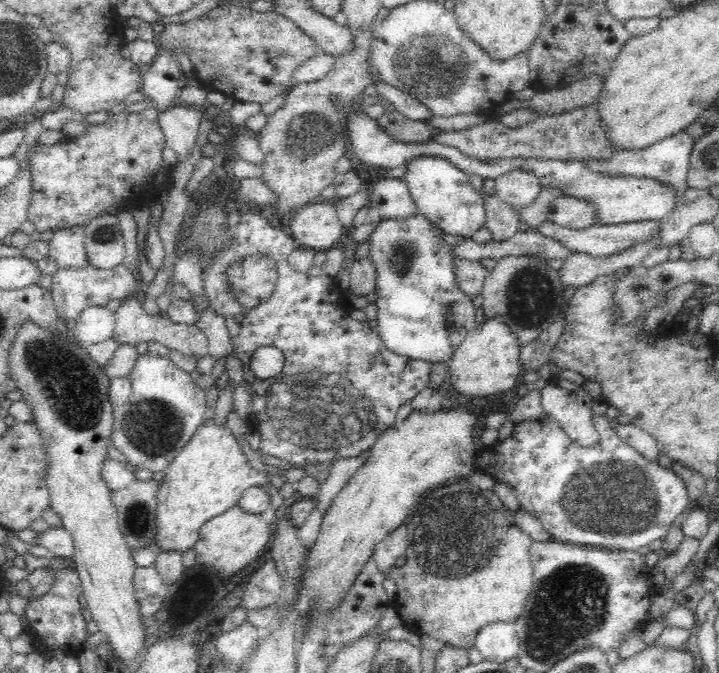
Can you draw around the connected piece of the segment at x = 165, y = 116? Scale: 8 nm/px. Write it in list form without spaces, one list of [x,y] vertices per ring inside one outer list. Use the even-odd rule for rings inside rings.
[[[176,106],[162,111],[158,115],[166,145],[176,153],[178,162],[184,161],[198,140],[198,130],[203,120],[204,107]]]

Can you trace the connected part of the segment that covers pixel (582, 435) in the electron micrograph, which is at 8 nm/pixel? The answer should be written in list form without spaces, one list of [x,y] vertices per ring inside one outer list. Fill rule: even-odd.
[[[551,377],[540,392],[543,416],[551,416],[580,447],[595,447],[599,443],[591,424],[595,401],[587,393],[558,377]]]

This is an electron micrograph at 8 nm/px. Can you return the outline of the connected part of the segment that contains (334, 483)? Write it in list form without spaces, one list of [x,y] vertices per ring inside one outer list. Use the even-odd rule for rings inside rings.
[[[368,451],[358,454],[358,458],[338,458],[330,463],[329,476],[319,484],[316,500],[316,508],[324,516],[334,497],[348,484],[354,473],[368,458]]]

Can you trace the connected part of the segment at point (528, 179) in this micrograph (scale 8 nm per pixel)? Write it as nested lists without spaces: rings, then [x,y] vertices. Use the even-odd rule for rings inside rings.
[[[526,170],[506,172],[495,178],[495,181],[495,194],[504,203],[517,210],[531,206],[543,188],[538,177]]]

